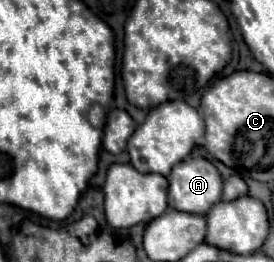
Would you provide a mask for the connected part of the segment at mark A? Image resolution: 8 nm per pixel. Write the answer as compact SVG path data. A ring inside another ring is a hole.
M206 158L184 160L168 176L168 206L178 212L204 216L222 200L222 178Z

